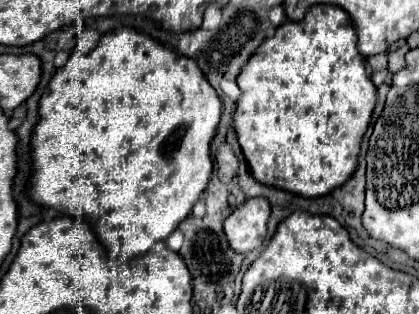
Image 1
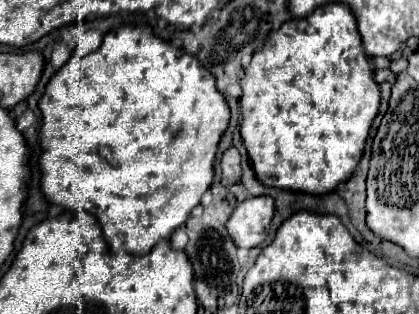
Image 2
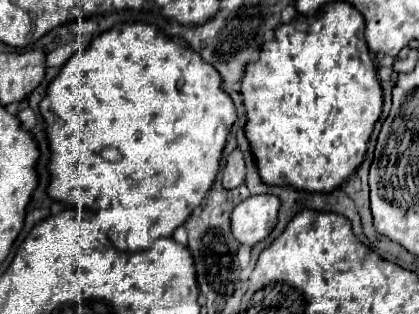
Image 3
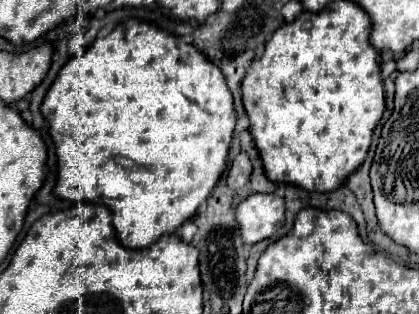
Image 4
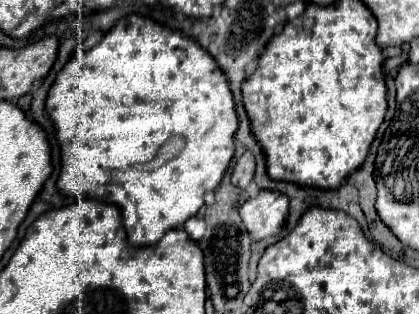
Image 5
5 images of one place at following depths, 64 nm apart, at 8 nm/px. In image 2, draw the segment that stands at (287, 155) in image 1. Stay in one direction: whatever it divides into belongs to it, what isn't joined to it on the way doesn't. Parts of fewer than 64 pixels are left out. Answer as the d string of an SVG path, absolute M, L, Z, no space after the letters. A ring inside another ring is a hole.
M324 4L324 6L316 8L312 14L308 14L306 18L300 18L300 20L290 18L288 22L284 22L278 30L274 30L268 36L264 46L258 52L254 52L252 62L244 70L240 86L242 86L240 136L242 136L242 142L248 150L254 174L262 184L284 188L284 190L294 190L294 192L306 192L306 194L328 194L338 184L346 182L352 176L352 172L356 170L356 166L360 162L364 142L366 142L368 132L370 132L370 124L372 124L372 120L374 120L374 116L378 114L378 108L380 108L380 88L374 82L374 72L370 68L370 60L362 50L362 40L360 40L358 28L356 28L356 18L350 14L350 8L346 8L344 4Z

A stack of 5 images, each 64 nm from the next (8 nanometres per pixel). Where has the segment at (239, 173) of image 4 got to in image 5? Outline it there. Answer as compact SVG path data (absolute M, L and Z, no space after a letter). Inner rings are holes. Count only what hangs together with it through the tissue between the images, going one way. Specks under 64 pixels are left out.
M244 152L232 168L232 184L238 188L246 188L254 178L254 166L254 156L250 152Z

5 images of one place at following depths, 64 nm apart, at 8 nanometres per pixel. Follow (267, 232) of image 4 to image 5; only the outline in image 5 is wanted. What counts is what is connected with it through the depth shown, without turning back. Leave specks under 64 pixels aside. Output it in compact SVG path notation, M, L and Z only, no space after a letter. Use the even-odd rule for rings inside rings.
M262 190L258 196L248 198L240 208L240 218L252 240L276 236L288 214L288 198L280 192Z

